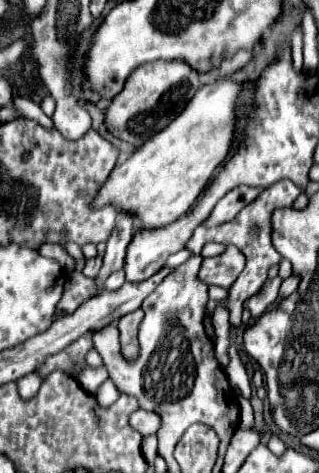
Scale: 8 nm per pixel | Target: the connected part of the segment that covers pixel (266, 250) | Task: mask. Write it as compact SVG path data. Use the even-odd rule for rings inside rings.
M279 180L279 182L275 182L275 186L271 184L269 188L265 188L263 194L259 194L249 206L245 206L245 210L241 210L241 212L237 214L237 218L233 218L233 222L227 222L227 224L221 226L221 228L217 226L217 230L209 230L209 228L205 228L205 226L199 226L199 228L195 230L195 234L193 234L193 236L187 240L187 244L185 244L185 248L187 248L189 252L193 252L193 254L199 254L205 242L217 242L217 244L225 244L225 246L233 244L233 246L237 246L237 248L243 252L243 256L247 258L245 270L239 274L239 278L237 278L237 280L233 282L233 286L229 288L229 300L227 300L227 306L229 306L229 312L231 312L229 324L235 326L235 328L241 326L243 302L245 302L247 298L255 296L255 294L261 290L261 286L263 286L265 280L267 280L267 270L269 270L271 266L277 266L277 264L281 262L281 254L279 254L279 252L273 248L273 244L271 244L271 214L273 214L273 210L277 210L277 208L291 208L299 194L301 194L301 190L299 190L293 182L289 182L289 180Z

